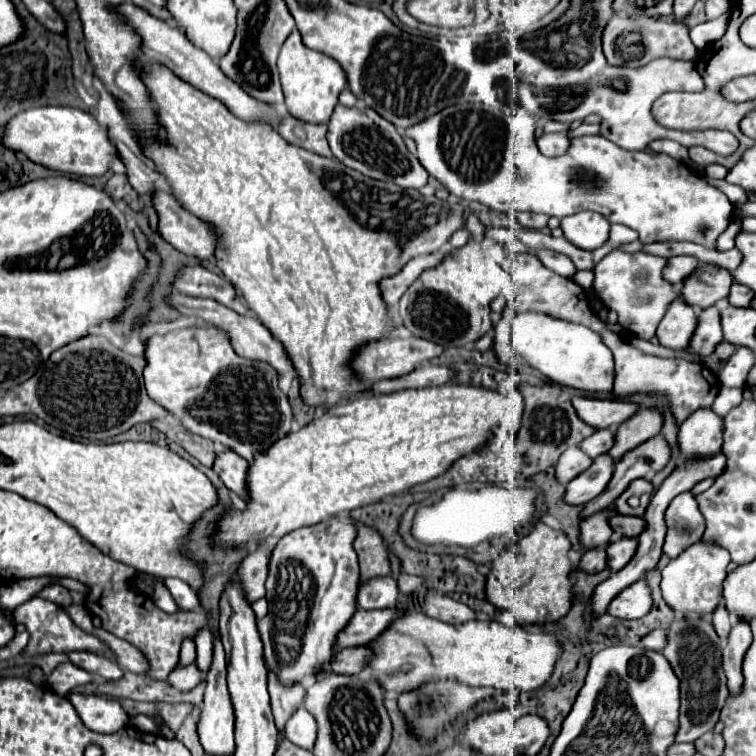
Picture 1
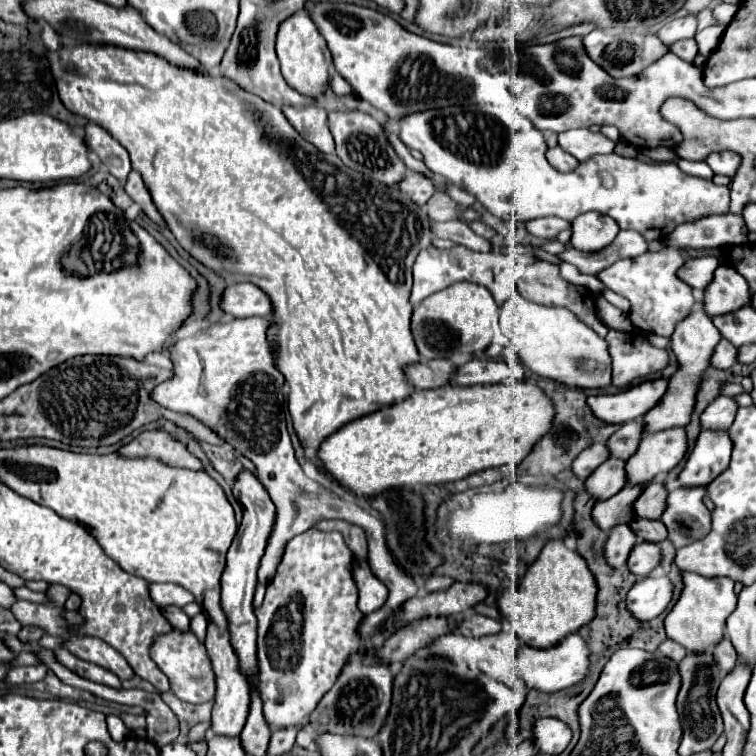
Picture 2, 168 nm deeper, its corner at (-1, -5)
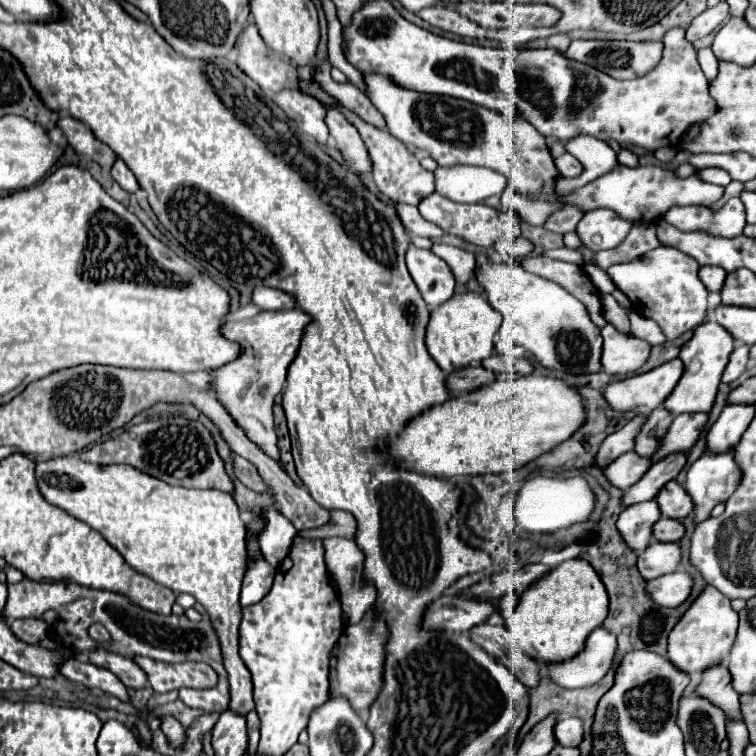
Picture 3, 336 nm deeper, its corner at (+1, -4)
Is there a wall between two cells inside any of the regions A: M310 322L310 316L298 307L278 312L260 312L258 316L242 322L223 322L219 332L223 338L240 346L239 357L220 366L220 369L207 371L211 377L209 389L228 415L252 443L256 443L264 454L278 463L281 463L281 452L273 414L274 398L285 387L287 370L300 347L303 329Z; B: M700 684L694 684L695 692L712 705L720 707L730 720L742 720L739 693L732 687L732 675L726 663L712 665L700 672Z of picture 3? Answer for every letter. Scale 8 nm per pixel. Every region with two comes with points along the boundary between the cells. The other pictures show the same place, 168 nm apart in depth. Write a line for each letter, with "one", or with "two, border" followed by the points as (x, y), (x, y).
A: one
B: one

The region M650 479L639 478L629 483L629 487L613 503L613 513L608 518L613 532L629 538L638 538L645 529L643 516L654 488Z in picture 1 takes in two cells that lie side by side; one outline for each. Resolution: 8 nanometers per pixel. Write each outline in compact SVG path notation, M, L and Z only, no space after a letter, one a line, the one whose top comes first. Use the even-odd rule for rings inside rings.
M639 478L629 483L629 487L613 503L613 512L626 516L643 517L654 488L650 479Z
M613 512L610 518L608 518L608 522L613 532L629 538L638 538L643 529L645 529L645 520L643 520L643 517L626 516Z

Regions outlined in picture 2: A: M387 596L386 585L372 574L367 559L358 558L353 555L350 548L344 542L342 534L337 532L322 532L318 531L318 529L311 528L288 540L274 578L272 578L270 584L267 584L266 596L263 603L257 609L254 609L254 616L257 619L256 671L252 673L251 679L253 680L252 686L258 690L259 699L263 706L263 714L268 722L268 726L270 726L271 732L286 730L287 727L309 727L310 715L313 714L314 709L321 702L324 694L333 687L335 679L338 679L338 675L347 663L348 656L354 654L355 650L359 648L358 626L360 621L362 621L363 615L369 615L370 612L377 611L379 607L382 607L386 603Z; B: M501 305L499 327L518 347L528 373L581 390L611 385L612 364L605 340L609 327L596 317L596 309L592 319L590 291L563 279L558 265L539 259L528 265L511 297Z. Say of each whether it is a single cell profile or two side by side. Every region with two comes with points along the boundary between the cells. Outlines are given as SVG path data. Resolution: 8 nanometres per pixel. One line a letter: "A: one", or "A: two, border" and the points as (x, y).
A: two, border (355, 557), (350, 564), (351, 579), (357, 589), (357, 608), (363, 614)
B: two, border (516, 287), (526, 298), (540, 303), (563, 306), (571, 310), (599, 336), (604, 338)

